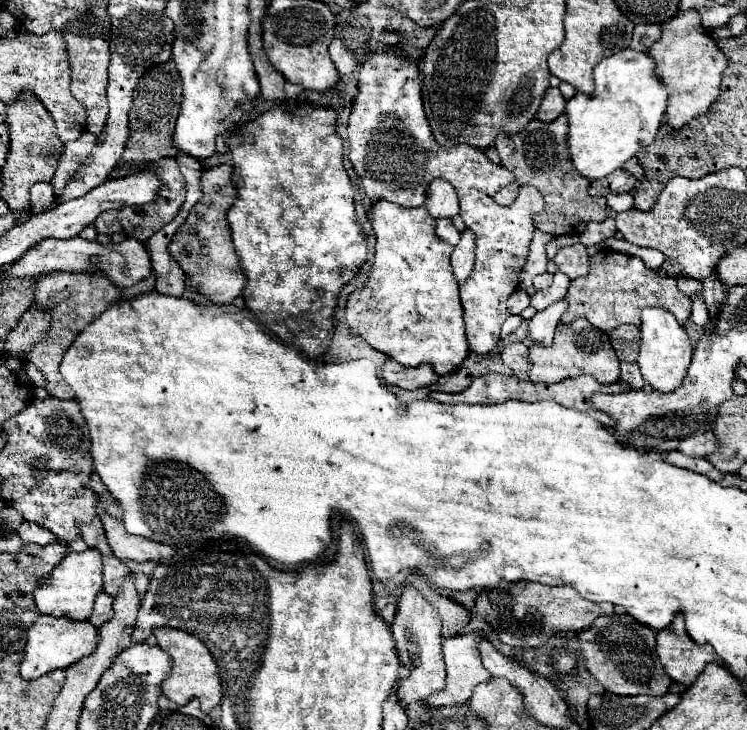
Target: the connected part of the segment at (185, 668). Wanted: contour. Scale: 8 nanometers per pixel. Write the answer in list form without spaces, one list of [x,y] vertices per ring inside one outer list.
[[[157,628],[157,630],[153,630],[153,636],[155,636],[157,644],[173,658],[173,670],[161,684],[163,694],[169,700],[173,700],[175,704],[187,704],[191,698],[199,698],[201,710],[207,714],[215,706],[219,706],[221,704],[221,678],[219,678],[215,658],[207,650],[207,646],[199,638],[195,638],[183,630],[177,630],[177,628]]]

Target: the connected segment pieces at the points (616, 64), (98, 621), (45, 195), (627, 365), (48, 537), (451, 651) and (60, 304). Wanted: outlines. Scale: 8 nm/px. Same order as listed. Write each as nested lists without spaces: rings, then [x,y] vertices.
[[[625,48],[609,58],[603,58],[593,72],[595,92],[577,92],[565,106],[565,114],[569,118],[567,144],[573,166],[591,182],[623,168],[629,158],[637,156],[641,148],[651,144],[667,108],[667,90],[653,76],[653,58],[643,52]]]
[[[101,590],[99,596],[97,596],[97,600],[95,600],[95,608],[93,608],[93,614],[91,614],[89,622],[99,628],[109,618],[113,618],[113,596],[109,596],[109,594],[105,594]]]
[[[35,184],[31,188],[31,206],[34,214],[48,209],[53,204],[53,200],[55,196],[51,184]]]
[[[621,362],[621,380],[625,384],[629,384],[631,390],[643,390],[645,388],[639,366],[635,362]]]
[[[23,522],[23,524],[19,526],[17,534],[21,536],[23,544],[41,544],[41,546],[47,546],[47,544],[57,542],[57,538],[55,538],[49,530],[41,528],[41,526],[37,526],[37,524],[31,524],[31,522]]]
[[[471,632],[471,634],[457,634],[443,642],[443,656],[445,656],[445,666],[447,666],[447,686],[445,686],[445,690],[435,692],[433,696],[427,698],[429,706],[465,704],[471,698],[471,692],[477,684],[491,680],[491,674],[487,674],[487,670],[481,662],[481,654],[479,654],[481,638],[483,638],[481,632]]]
[[[57,272],[57,274],[47,274],[37,278],[37,282],[33,284],[35,294],[33,294],[33,308],[45,308],[51,316],[51,326],[49,332],[45,334],[45,338],[41,342],[37,342],[37,346],[33,346],[31,354],[27,356],[29,362],[33,362],[43,376],[47,378],[45,390],[59,400],[73,400],[75,394],[71,390],[69,384],[63,384],[61,372],[59,372],[59,364],[61,358],[65,354],[65,350],[71,346],[71,342],[75,340],[75,336],[87,326],[91,324],[95,318],[99,318],[109,306],[117,304],[123,300],[121,290],[101,272],[93,272],[93,274],[65,274],[65,272]]]

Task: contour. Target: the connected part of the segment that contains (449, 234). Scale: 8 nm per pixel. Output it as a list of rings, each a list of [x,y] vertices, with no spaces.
[[[439,218],[439,220],[437,220],[435,234],[437,234],[437,238],[441,238],[441,240],[453,244],[453,246],[455,246],[455,244],[459,242],[459,238],[461,238],[461,234],[459,234],[459,232],[455,230],[455,226],[451,224],[451,218]]]

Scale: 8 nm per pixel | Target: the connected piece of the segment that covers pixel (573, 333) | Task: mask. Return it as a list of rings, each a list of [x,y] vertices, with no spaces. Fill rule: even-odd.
[[[583,318],[573,320],[571,324],[559,324],[553,346],[543,348],[539,344],[533,344],[529,348],[529,358],[533,362],[529,370],[531,382],[561,382],[565,378],[581,374],[589,374],[601,384],[613,384],[619,380],[619,360],[609,336]]]

